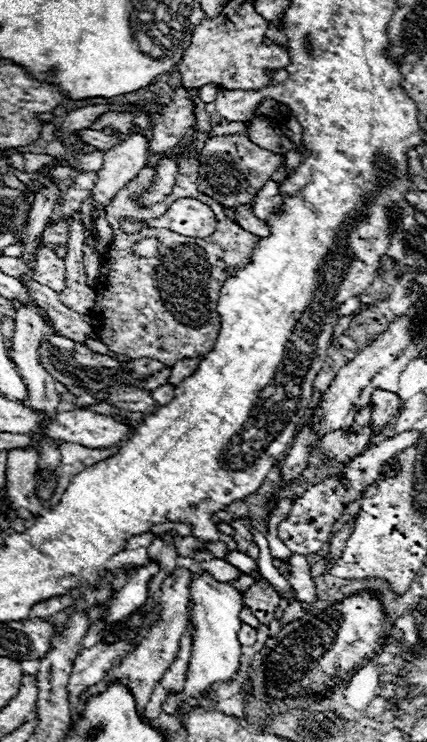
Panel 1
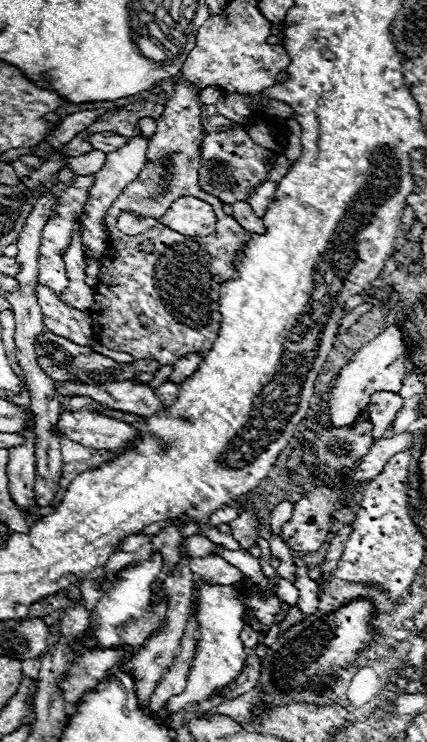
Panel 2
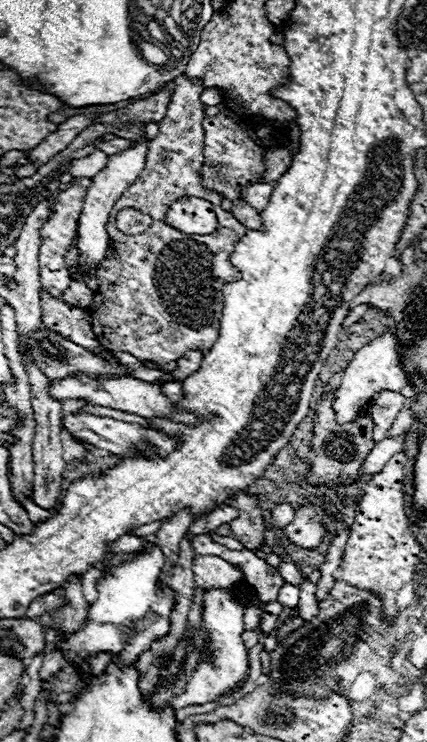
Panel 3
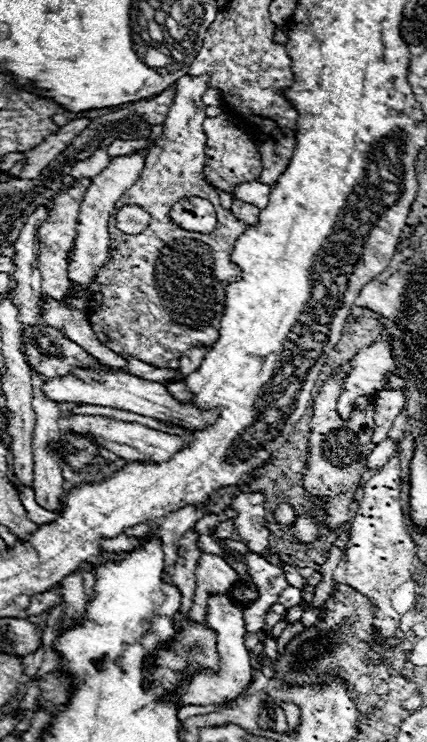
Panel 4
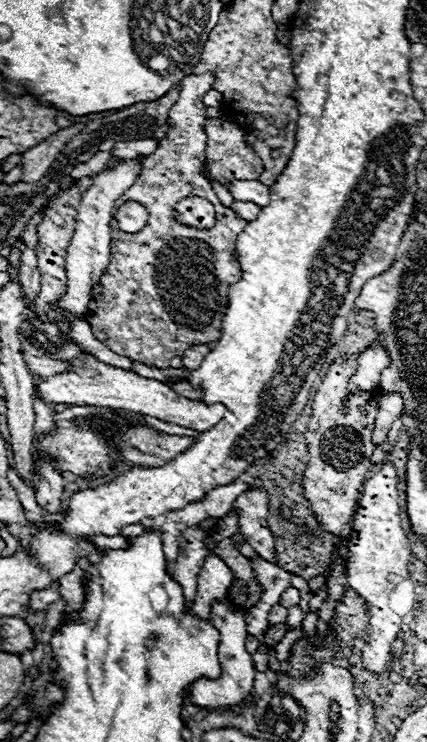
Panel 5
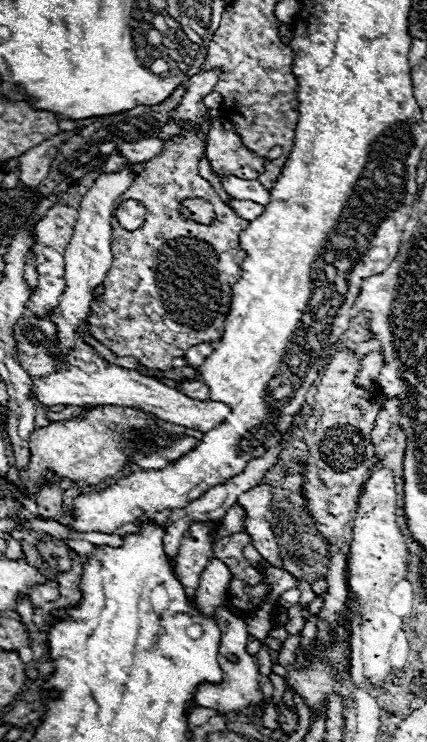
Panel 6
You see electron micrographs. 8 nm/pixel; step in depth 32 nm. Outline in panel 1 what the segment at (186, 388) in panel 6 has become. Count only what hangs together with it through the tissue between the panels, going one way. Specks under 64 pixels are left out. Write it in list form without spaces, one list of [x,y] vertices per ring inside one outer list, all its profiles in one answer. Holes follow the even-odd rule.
[[[164,384],[164,386],[156,388],[156,390],[152,392],[152,396],[154,396],[154,400],[158,400],[160,404],[168,404],[168,402],[172,402],[172,398],[174,398],[174,390],[176,390],[176,386]]]

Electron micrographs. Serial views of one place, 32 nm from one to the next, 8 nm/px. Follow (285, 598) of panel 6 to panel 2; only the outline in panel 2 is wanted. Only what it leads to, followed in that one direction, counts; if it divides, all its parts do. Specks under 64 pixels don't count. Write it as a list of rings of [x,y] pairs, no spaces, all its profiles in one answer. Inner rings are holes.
[[[278,580],[278,600],[288,604],[288,606],[296,606],[298,600],[298,590],[294,588],[294,584],[290,584],[288,580]]]

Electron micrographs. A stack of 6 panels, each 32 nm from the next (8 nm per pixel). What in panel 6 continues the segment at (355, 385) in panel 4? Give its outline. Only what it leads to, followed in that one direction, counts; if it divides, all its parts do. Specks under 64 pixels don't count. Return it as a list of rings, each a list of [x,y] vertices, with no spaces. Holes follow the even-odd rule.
[[[368,352],[366,358],[362,360],[362,370],[356,378],[356,384],[362,386],[362,388],[368,388],[370,382],[376,382],[378,380],[378,372],[380,368],[384,366],[384,358],[380,352]]]

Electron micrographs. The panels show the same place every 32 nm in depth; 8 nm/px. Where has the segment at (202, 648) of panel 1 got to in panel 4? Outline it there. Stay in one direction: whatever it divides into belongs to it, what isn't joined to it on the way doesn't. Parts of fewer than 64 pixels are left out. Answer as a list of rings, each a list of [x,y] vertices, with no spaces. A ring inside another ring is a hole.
[[[216,594],[208,600],[208,616],[206,616],[206,624],[210,628],[216,630],[218,640],[216,640],[216,652],[218,652],[218,664],[220,664],[220,672],[216,676],[202,672],[198,676],[194,676],[188,686],[186,686],[186,694],[180,696],[180,706],[186,704],[196,704],[196,706],[206,706],[206,704],[226,704],[226,702],[234,702],[236,698],[244,696],[246,688],[250,686],[252,680],[252,662],[250,662],[250,652],[244,646],[244,634],[246,634],[246,624],[242,618],[242,608],[238,604],[234,604],[226,594]]]

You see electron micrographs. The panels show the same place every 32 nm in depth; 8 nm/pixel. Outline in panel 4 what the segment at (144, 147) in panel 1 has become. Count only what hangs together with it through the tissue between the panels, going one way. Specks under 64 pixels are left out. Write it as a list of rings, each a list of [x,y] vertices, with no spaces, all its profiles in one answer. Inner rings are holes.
[[[136,152],[132,156],[112,158],[108,168],[92,178],[92,186],[86,190],[84,200],[80,204],[76,238],[74,238],[74,244],[70,250],[70,260],[68,260],[70,284],[82,286],[84,290],[88,290],[90,284],[98,276],[98,270],[108,262],[108,256],[110,256],[110,232],[108,232],[110,212],[114,210],[114,202],[136,182],[142,168],[144,168],[144,152]]]

